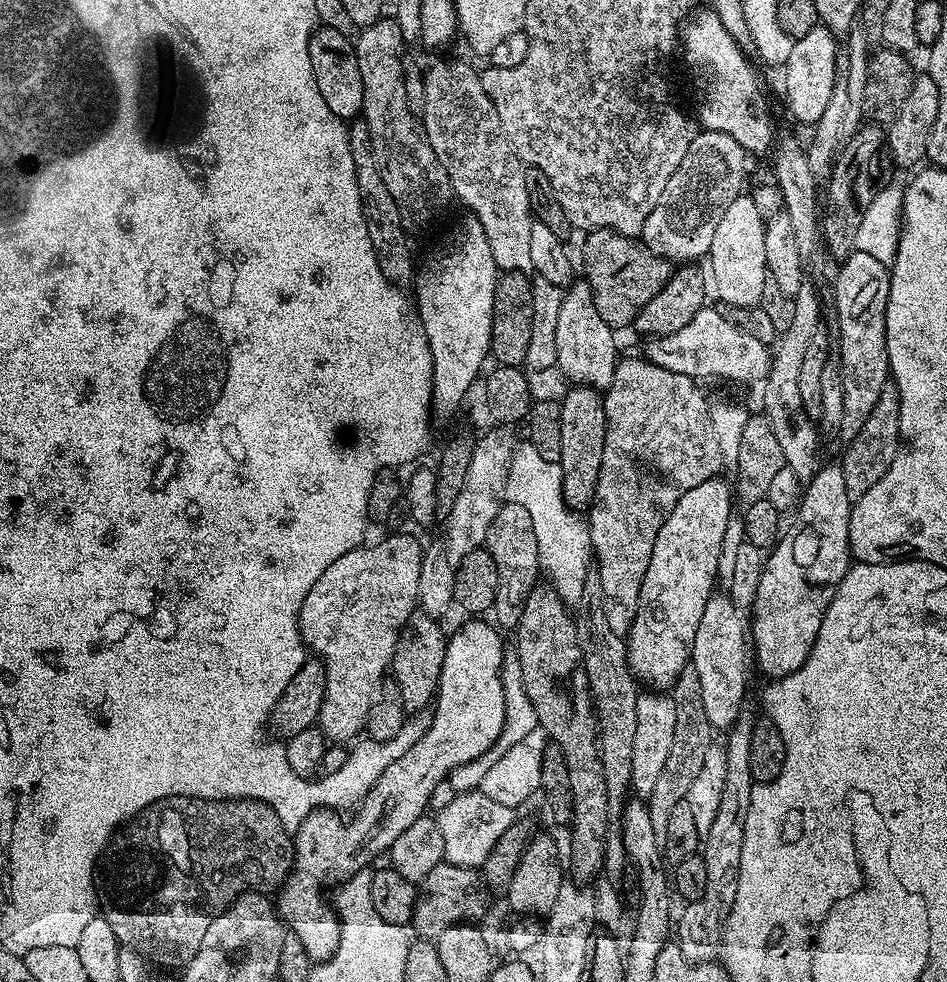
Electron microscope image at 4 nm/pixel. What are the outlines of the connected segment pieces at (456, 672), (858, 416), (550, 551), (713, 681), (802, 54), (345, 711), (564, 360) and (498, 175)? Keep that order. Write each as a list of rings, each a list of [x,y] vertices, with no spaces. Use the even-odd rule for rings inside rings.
[[[468,618],[468,621],[453,636],[451,633],[447,637],[444,645],[444,661],[440,667],[440,682],[434,700],[436,713],[433,714],[432,721],[430,719],[427,721],[422,738],[418,738],[418,742],[414,742],[414,746],[410,746],[410,750],[406,750],[406,754],[402,754],[398,762],[390,762],[390,766],[382,770],[374,786],[369,792],[363,793],[360,803],[349,815],[353,816],[343,824],[336,817],[339,815],[335,811],[317,810],[311,812],[296,829],[292,869],[275,897],[274,907],[281,921],[286,925],[287,931],[294,933],[298,942],[302,942],[309,960],[313,962],[329,960],[338,950],[340,921],[336,918],[333,905],[329,901],[328,904],[324,901],[324,887],[327,884],[339,885],[352,877],[355,872],[365,871],[369,867],[368,863],[375,856],[380,856],[383,852],[385,855],[398,838],[398,834],[402,834],[402,830],[407,830],[409,826],[414,826],[419,816],[429,811],[428,803],[434,786],[437,786],[438,782],[449,779],[448,771],[458,767],[459,764],[470,763],[471,765],[479,761],[483,757],[480,755],[487,748],[489,751],[500,736],[504,725],[504,687],[500,668],[504,665],[506,645],[500,641],[501,633],[484,620],[487,619]]]
[[[878,262],[872,264],[872,272],[868,272],[876,284],[834,284],[837,296],[836,320],[840,323],[840,345],[842,386],[845,388],[844,425],[840,427],[839,435],[845,436],[845,441],[851,441],[866,423],[866,418],[873,413],[878,398],[884,387],[890,384],[890,369],[888,367],[888,351],[886,350],[886,306],[890,294],[889,265]]]
[[[521,443],[509,462],[506,496],[511,503],[526,506],[536,520],[538,550],[542,557],[545,573],[556,572],[554,587],[558,598],[567,606],[576,606],[584,599],[589,583],[590,565],[593,563],[592,543],[587,523],[579,515],[573,514],[562,494],[562,470],[557,462],[546,462],[538,450],[530,443]]]
[[[712,595],[706,602],[706,610],[702,610],[702,619],[698,621],[698,634],[694,634],[690,667],[698,674],[698,684],[702,686],[702,706],[713,729],[731,728],[745,707],[748,664],[750,668],[750,636],[746,631],[745,617],[736,611],[736,603],[730,595]]]
[[[817,26],[810,30],[802,39],[793,43],[790,58],[782,65],[784,72],[784,92],[788,95],[788,108],[792,116],[800,124],[814,126],[825,113],[829,105],[830,94],[838,75],[836,68],[837,37],[825,26]]]
[[[388,536],[377,544],[368,542],[342,554],[342,558],[330,562],[326,574],[310,586],[310,594],[306,594],[302,602],[296,625],[300,627],[300,639],[304,641],[305,649],[319,657],[324,666],[326,691],[318,727],[324,733],[325,741],[349,742],[365,731],[372,699],[381,687],[380,679],[389,671],[400,631],[418,608],[416,595],[421,557],[422,544],[414,537]]]
[[[580,282],[577,288],[569,287],[563,293],[558,310],[558,358],[556,368],[572,386],[606,390],[614,382],[617,333],[594,310],[592,291],[587,283]]]
[[[444,60],[441,64],[434,65],[424,76],[424,116],[422,112],[422,123],[425,134],[428,136],[429,144],[433,147],[438,162],[441,163],[445,174],[448,176],[451,191],[454,193],[455,199],[460,199],[472,211],[469,213],[482,226],[482,230],[486,234],[486,242],[490,242],[490,254],[494,256],[497,269],[504,272],[527,273],[532,267],[532,263],[530,262],[530,226],[534,222],[534,217],[532,207],[528,201],[528,195],[526,194],[526,174],[524,173],[526,165],[524,161],[518,159],[515,150],[508,145],[508,139],[504,136],[502,126],[498,122],[498,114],[494,110],[494,104],[490,102],[486,90],[482,90],[480,72],[477,69],[472,69],[468,64],[463,64],[460,60]]]

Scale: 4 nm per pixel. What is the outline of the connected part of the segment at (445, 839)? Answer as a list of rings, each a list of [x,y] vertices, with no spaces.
[[[479,790],[461,791],[450,806],[446,806],[435,817],[435,822],[442,830],[442,846],[444,859],[454,866],[479,869],[486,862],[486,854],[494,850],[494,842],[510,830],[514,819],[513,809],[502,806],[502,802],[494,802],[494,798],[486,798]]]

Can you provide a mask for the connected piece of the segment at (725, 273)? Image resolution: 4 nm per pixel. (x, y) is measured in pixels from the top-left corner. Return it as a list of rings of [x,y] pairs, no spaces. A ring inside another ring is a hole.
[[[742,194],[730,202],[726,214],[722,214],[722,222],[718,222],[718,230],[714,230],[714,242],[710,259],[714,266],[714,282],[716,283],[716,296],[724,299],[725,305],[733,304],[739,308],[754,308],[759,305],[762,298],[762,286],[766,286],[768,267],[766,266],[766,242],[764,230],[766,220],[760,216],[751,195]]]

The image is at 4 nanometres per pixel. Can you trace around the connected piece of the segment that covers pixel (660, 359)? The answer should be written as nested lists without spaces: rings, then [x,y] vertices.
[[[715,306],[698,310],[698,314],[694,314],[686,326],[682,326],[682,330],[649,339],[647,344],[646,356],[651,363],[693,378],[725,376],[728,380],[752,384],[755,380],[763,381],[772,364],[769,345],[762,343],[752,333],[734,326],[725,318],[723,311]]]

